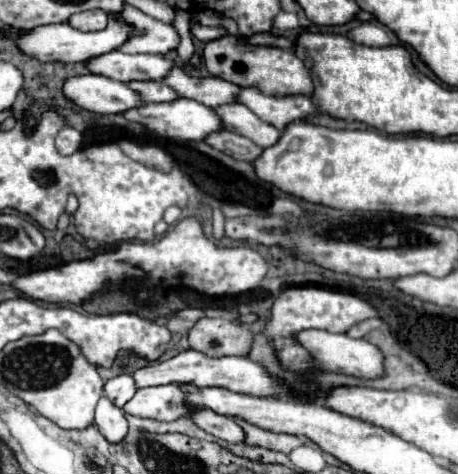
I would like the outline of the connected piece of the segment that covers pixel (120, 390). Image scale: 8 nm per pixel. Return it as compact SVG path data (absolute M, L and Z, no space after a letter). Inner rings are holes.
M119 374L119 376L105 382L103 392L115 406L121 408L127 400L131 400L131 396L137 392L137 388L135 388L135 382L129 374Z

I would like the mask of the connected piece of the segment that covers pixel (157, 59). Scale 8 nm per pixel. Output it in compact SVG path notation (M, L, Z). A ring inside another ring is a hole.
M107 52L107 56L95 56L95 60L85 60L89 72L113 78L117 82L129 80L161 80L165 78L175 62L165 56L155 54L123 54Z

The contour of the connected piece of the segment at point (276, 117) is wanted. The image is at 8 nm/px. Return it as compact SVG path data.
M249 86L239 90L239 100L253 110L263 122L285 130L287 124L301 120L305 114L315 114L317 106L309 96L267 96L259 88Z

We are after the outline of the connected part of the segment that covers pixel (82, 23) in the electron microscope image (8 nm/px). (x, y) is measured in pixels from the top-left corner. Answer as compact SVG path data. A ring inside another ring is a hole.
M89 10L89 12L79 12L69 18L69 24L77 30L89 32L89 30L103 30L107 26L107 12L103 10Z

